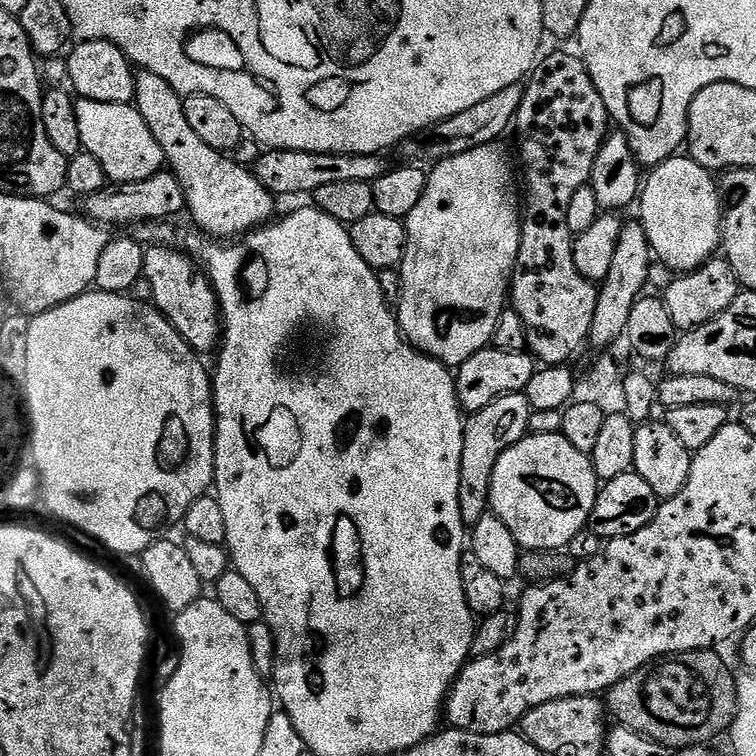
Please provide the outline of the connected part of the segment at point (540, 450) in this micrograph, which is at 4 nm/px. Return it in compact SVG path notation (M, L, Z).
M534 432L522 437L517 444L510 446L510 450L506 450L506 454L502 454L502 458L498 458L488 503L491 515L506 522L521 549L529 552L555 548L564 550L574 534L588 527L601 483L591 456L570 446L559 432Z

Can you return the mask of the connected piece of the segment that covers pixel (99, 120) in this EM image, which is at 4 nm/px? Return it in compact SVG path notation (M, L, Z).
M76 100L78 134L82 134L83 151L98 158L112 184L137 184L165 167L162 146L150 134L150 126L132 104L111 104L93 100Z

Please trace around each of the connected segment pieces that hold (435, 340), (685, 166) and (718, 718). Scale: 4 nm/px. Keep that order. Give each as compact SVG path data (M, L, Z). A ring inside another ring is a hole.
M497 142L495 144L487 144L486 146L478 146L474 150L466 150L466 154L458 154L454 158L446 158L440 161L428 172L428 185L422 194L422 198L418 198L418 206L414 206L414 210L410 210L410 214L406 218L406 227L408 230L408 241L406 242L406 250L404 251L404 260L398 269L400 274L400 303L395 305L394 311L396 313L396 323L398 331L404 336L408 343L412 344L420 352L424 352L430 358L434 358L438 362L448 365L449 369L455 370L460 367L462 362L466 362L466 358L470 358L474 354L478 354L483 348L489 347L492 342L492 335L494 334L494 326L498 326L498 314L502 314L502 310L506 307L510 300L510 285L512 282L512 271L516 265L518 258L518 246L520 245L520 225L522 223L522 200L521 197L516 197L516 180L518 184L518 176L512 173L512 164L514 168L514 160L508 157L508 152L503 148L503 143Z
M677 154L651 169L643 181L642 191L638 197L638 209L640 208L638 223L646 230L648 247L651 248L653 257L659 263L661 260L672 274L693 272L695 268L701 268L704 263L717 255L721 247L722 197L717 181L714 176L712 180L712 176L713 173L709 169L703 168L687 155Z
M701 650L698 652L678 652L674 656L661 656L659 660L652 661L651 664L642 666L638 670L634 670L634 674L630 674L626 678L622 678L613 688L608 689L606 693L606 708L617 725L621 728L629 728L631 732L642 734L646 738L650 738L654 742L658 742L661 746L669 750L679 750L686 746L694 746L695 744L707 745L708 740L712 740L715 736L720 736L729 731L736 717L736 676L734 672L728 669L728 664L719 656L716 650Z

